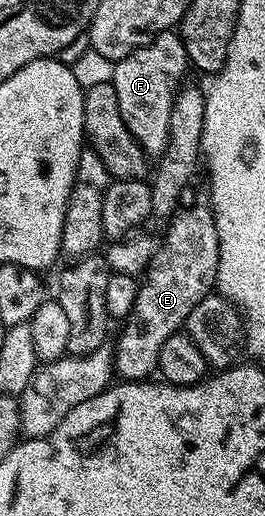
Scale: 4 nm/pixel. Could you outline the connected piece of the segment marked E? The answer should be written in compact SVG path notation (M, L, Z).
M177 212L167 223L168 231L164 234L164 243L163 240L159 243L157 252L150 260L147 271L143 275L138 300L127 318L123 319L124 328L117 336L116 342L114 338L112 364L115 373L123 381L138 382L147 379L151 375L148 373L156 370L158 352L162 352L162 344L166 344L166 340L170 340L170 336L181 333L190 312L197 308L203 298L213 293L218 276L218 256L220 255L218 228L214 224L214 216L211 212L192 213L196 212Z

